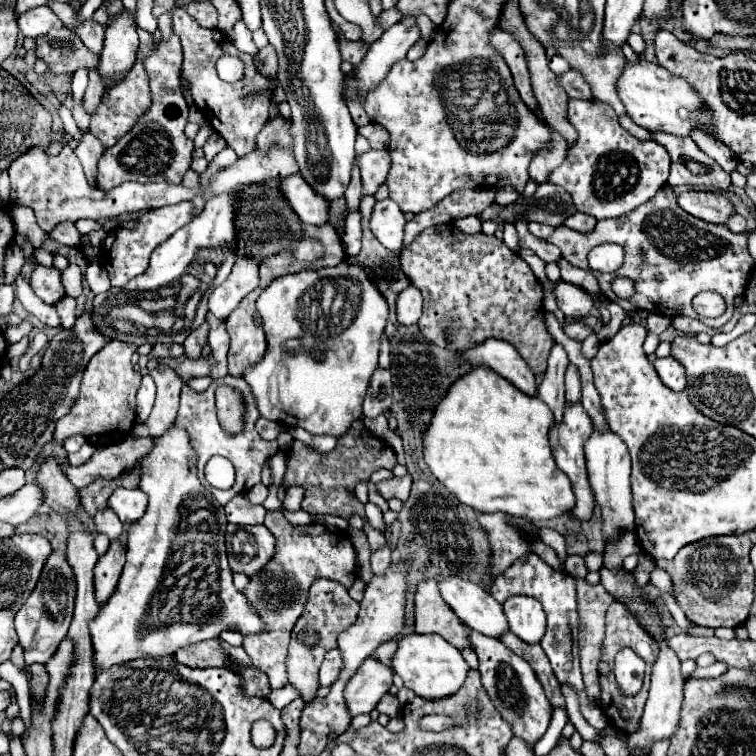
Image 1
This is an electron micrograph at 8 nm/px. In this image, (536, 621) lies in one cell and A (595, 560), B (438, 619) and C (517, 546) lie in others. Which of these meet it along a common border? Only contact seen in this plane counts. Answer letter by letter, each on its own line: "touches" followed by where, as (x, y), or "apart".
A: apart
B: apart
C: apart

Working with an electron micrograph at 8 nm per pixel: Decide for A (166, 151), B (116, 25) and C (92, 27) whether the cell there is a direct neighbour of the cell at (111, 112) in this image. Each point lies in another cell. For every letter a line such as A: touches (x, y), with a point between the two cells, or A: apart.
A: touches (150, 96)
B: touches (134, 62)
C: apart

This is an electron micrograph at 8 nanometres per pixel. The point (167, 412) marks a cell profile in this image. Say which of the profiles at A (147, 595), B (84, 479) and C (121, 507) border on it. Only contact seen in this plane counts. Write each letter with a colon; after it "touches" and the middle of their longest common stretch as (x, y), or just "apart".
A: touches (162, 431)
B: touches (137, 438)
C: apart

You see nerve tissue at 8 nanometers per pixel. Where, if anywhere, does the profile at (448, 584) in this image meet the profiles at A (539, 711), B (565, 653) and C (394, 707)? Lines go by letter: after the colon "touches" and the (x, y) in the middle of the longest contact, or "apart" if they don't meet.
A: touches (484, 634)
B: touches (493, 596)
C: apart

